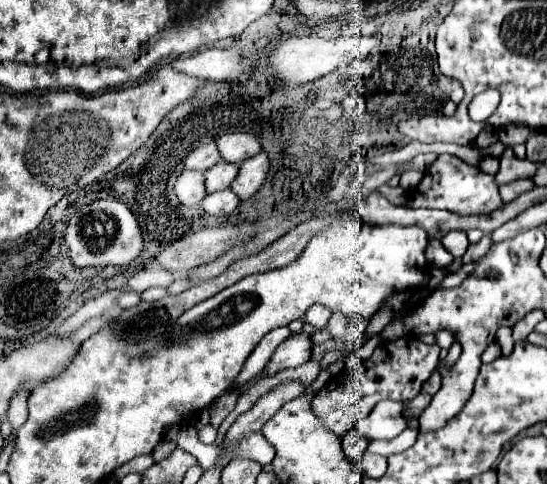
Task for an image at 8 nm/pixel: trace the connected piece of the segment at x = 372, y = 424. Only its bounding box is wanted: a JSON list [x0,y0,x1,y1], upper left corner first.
[355,401,409,439]

